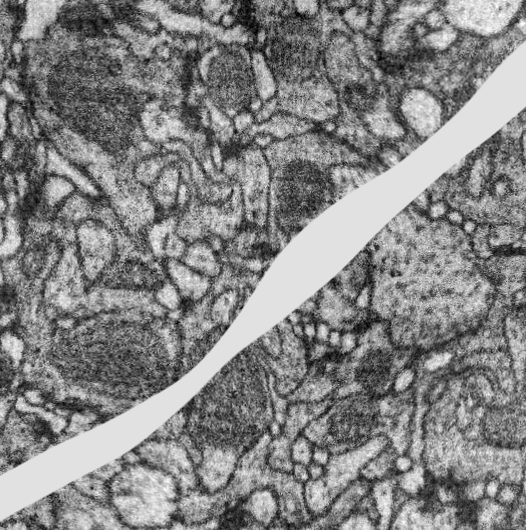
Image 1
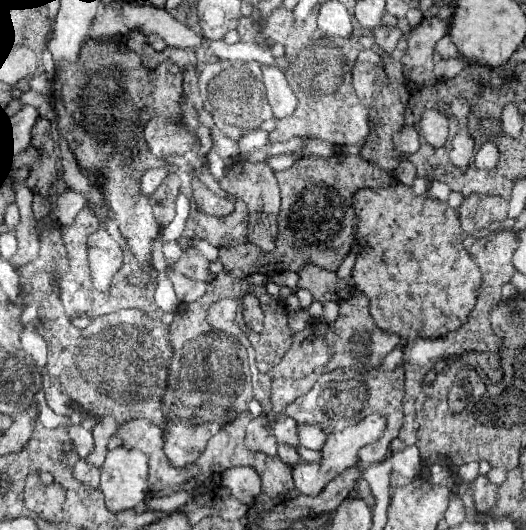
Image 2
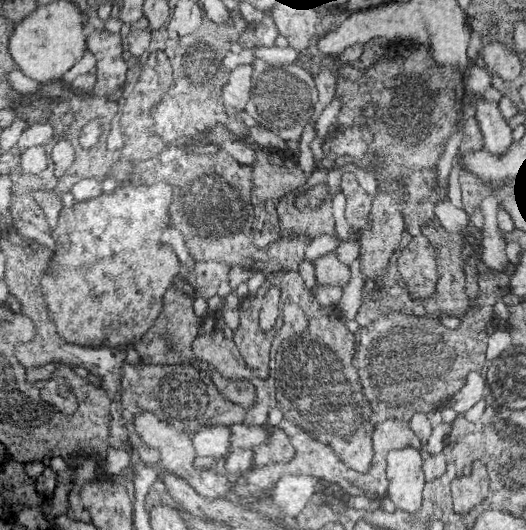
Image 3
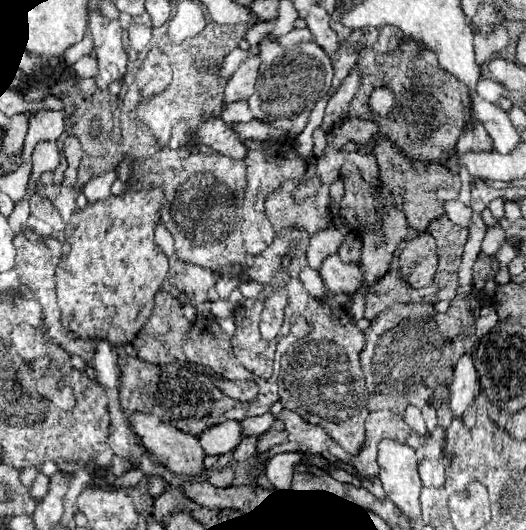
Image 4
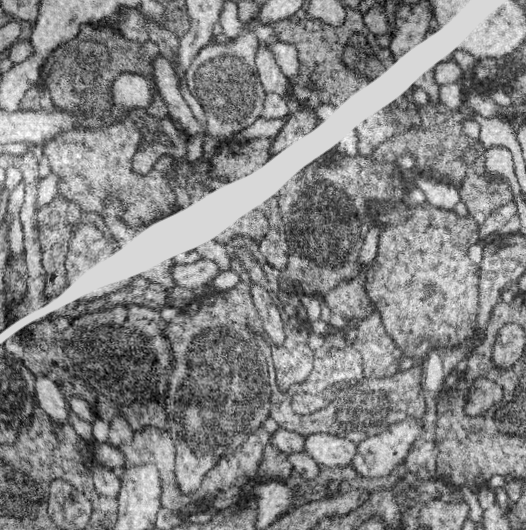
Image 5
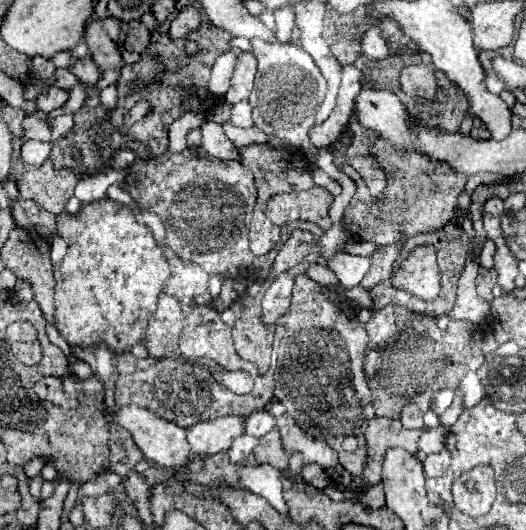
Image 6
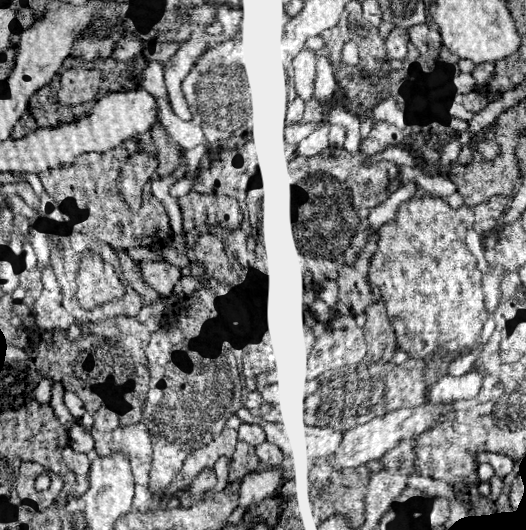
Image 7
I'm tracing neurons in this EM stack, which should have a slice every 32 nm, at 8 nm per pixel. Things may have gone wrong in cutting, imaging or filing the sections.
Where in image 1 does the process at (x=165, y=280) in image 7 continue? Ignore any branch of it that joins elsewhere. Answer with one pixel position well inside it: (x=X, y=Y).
(x=200, y=258)

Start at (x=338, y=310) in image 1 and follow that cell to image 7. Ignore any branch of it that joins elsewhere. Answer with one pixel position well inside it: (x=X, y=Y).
(x=354, y=288)

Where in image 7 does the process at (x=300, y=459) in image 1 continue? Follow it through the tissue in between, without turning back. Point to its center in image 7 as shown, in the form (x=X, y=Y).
(x=251, y=433)

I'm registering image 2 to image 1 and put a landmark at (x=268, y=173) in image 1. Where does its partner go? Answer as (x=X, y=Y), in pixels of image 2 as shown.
(x=279, y=198)

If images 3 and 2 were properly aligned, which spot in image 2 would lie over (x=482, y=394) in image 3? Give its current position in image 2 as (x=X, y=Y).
(x=45, y=399)

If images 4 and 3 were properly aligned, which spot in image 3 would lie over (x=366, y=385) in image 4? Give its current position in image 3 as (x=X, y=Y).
(x=367, y=393)

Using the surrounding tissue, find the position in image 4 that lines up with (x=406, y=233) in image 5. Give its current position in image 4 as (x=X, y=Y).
(x=128, y=223)

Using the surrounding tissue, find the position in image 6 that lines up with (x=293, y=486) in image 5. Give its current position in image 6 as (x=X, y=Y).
(x=251, y=471)

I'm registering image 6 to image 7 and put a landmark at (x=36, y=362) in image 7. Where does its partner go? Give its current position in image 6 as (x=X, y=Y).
(x=482, y=357)

